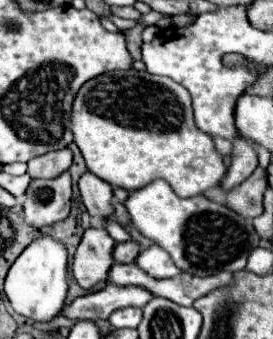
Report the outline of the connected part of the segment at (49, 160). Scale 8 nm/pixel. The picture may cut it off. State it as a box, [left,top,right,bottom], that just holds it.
[27,148,73,178]

